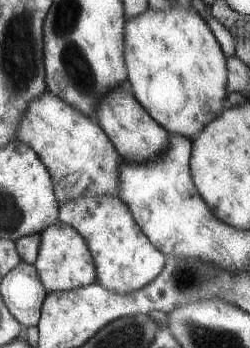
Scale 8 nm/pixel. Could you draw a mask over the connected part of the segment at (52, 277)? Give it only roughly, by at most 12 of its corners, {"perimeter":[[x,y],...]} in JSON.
{"perimeter":[[55,221],[34,261],[48,292],[95,283],[83,236]]}

